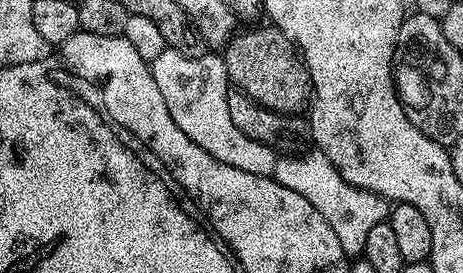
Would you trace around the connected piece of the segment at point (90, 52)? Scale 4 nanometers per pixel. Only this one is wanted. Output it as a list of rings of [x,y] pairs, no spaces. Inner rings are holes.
[[[80,29],[76,35],[69,37],[69,41],[58,44],[57,50],[67,59],[67,65],[73,69],[73,73],[77,73],[77,77],[103,79],[105,109],[119,123],[127,127],[151,127],[155,129],[155,135],[179,135],[179,143],[187,143],[187,151],[195,151],[195,159],[207,159],[211,156],[211,167],[221,166],[222,162],[217,161],[217,157],[205,153],[201,145],[181,133],[177,121],[169,117],[169,108],[161,97],[161,89],[157,89],[157,81],[153,81],[149,64],[122,35],[101,37],[97,33]]]

